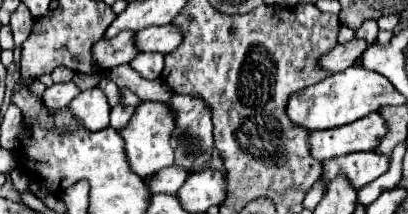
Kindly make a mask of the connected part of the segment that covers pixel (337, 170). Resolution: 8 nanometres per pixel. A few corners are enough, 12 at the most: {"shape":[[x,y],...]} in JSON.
{"shape":[[354,152],[322,162],[326,182],[344,174],[360,190],[388,172],[390,158]]}

